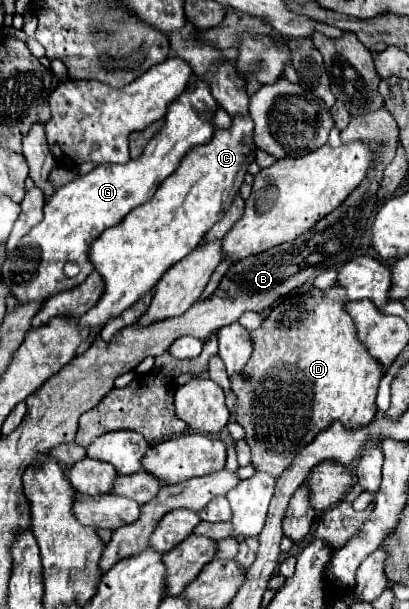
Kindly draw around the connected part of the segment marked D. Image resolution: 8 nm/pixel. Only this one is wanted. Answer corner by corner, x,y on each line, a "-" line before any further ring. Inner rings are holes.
333,285
327,293
319,293
317,289
305,293
293,293
277,301
267,313
263,325
251,331
253,353
245,365
245,373
251,375
251,383
243,383
237,373
233,373
231,389
239,399
237,421
245,427
245,441
251,447
251,463
257,471
269,471
279,477
293,461
299,449
303,449
317,431
323,431
339,419
343,425
367,425
377,415
377,389
385,375
385,367
381,361
369,355
365,345
357,339
357,329
351,315
345,311
347,297
341,285

